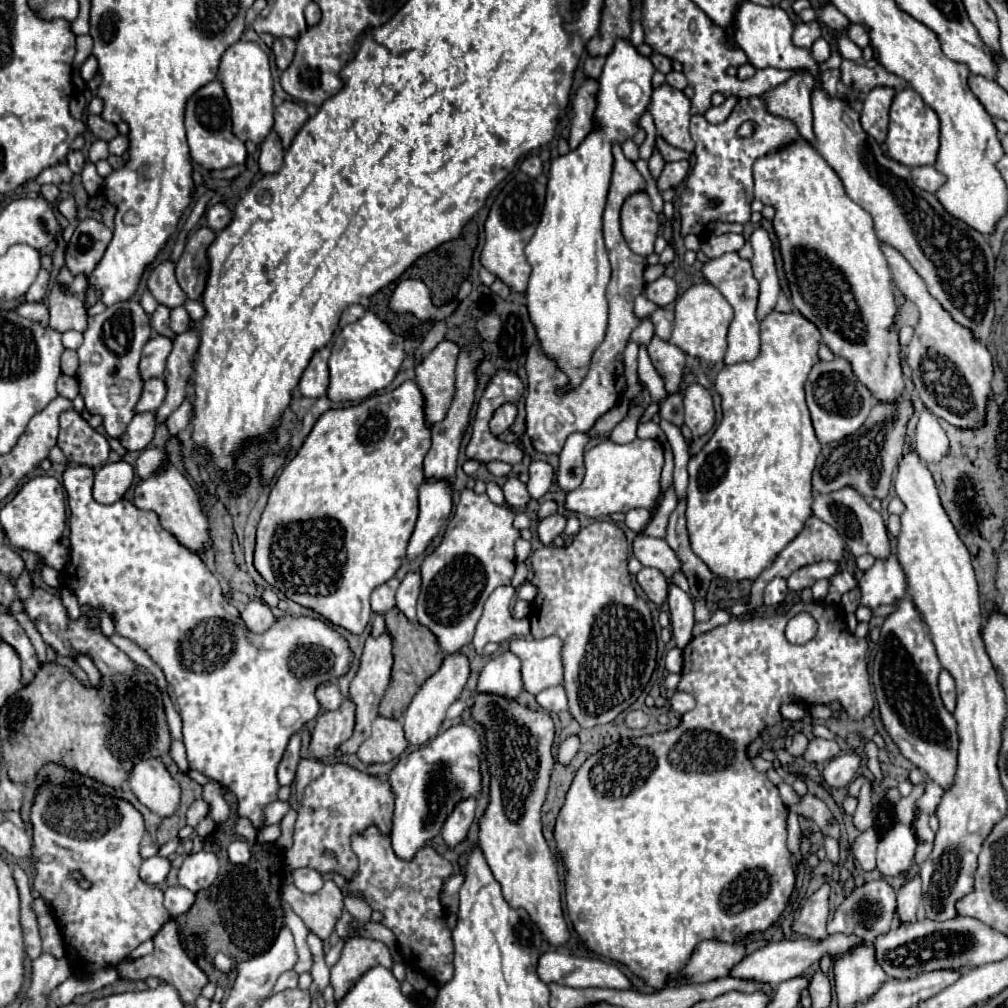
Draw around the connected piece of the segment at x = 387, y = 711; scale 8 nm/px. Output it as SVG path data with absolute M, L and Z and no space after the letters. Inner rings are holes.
M397 606L391 608L385 614L385 620L387 620L387 632L393 636L395 664L393 664L393 674L391 674L389 688L387 688L387 692L381 700L379 714L399 720L403 716L407 704L411 702L411 698L419 690L419 682L423 684L423 680L427 680L427 676L433 676L439 670L439 664L443 662L445 654L443 654L439 642L437 642L437 636L427 626L407 620L407 616Z

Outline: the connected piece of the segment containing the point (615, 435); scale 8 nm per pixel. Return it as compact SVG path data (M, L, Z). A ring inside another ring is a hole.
M643 386L643 392L641 392L637 404L629 408L627 418L625 418L623 422L619 422L619 424L615 426L615 430L611 432L611 440L621 442L621 444L635 440L635 438L637 438L637 436L635 436L635 432L637 432L637 420L639 420L639 416L643 414L643 408L645 408L649 402L651 402L651 396L649 396L649 392L647 392L645 386Z

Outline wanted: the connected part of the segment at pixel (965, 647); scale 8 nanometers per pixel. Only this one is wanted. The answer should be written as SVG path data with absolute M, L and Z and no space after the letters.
M913 446L899 458L895 494L905 504L901 532L895 540L895 556L907 576L909 598L929 626L939 662L951 672L957 684L957 708L953 712L959 734L957 772L937 806L939 830L933 852L921 864L925 916L949 920L957 916L955 900L971 892L983 840L1007 812L1007 792L999 782L997 770L1001 726L1007 714L1005 692L981 640L981 610L971 556L939 500L933 474Z

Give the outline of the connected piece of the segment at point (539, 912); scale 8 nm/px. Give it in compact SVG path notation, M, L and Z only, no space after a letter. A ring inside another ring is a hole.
M475 692L471 718L485 730L487 768L489 768L489 804L479 822L479 844L485 860L501 884L505 900L513 908L525 908L539 924L549 944L561 946L569 932L561 910L561 888L555 858L543 838L541 806L547 798L555 758L551 752L555 724L551 714L531 710L513 698L489 692Z

